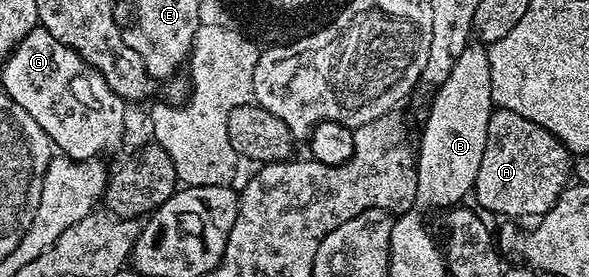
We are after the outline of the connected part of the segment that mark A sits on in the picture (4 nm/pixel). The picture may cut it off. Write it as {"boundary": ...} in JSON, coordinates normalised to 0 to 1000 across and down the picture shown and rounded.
{"boundary":[[[839,394],[827,448],[827,534],[820,549],[820,592],[813,592],[810,661],[801,679],[801,697],[810,700],[808,740],[818,762],[832,758],[834,769],[852,773],[857,787],[912,794],[937,751],[942,722],[949,722],[949,708],[968,657],[969,549],[941,484],[929,477],[929,462],[895,433],[895,419],[881,419],[866,397]]]}

